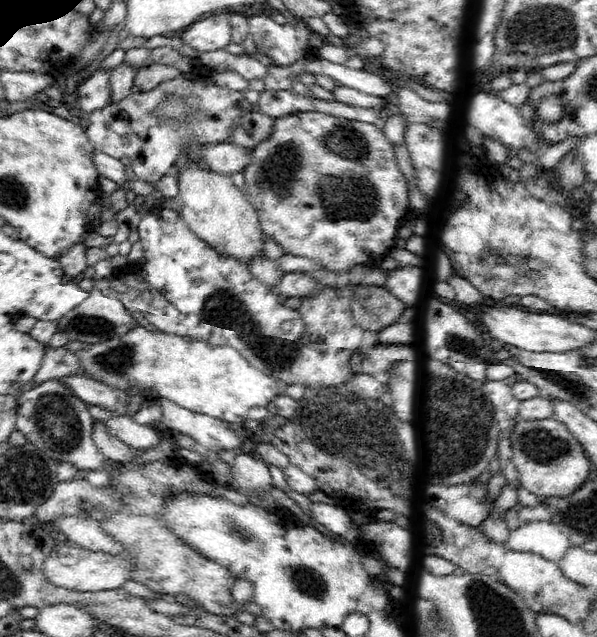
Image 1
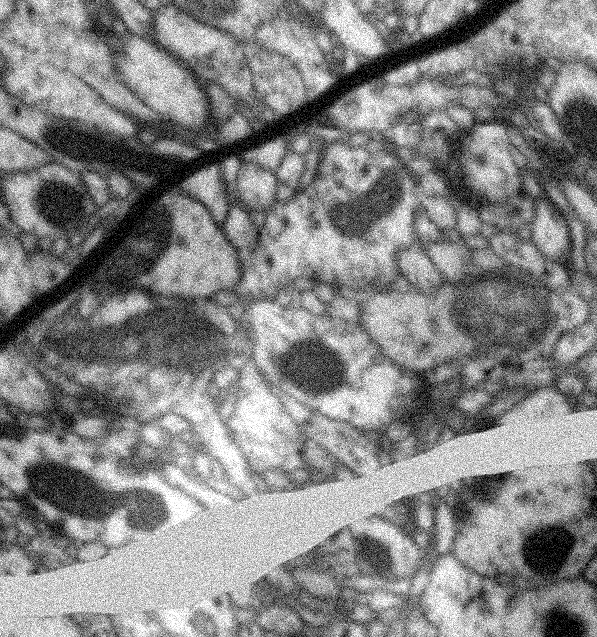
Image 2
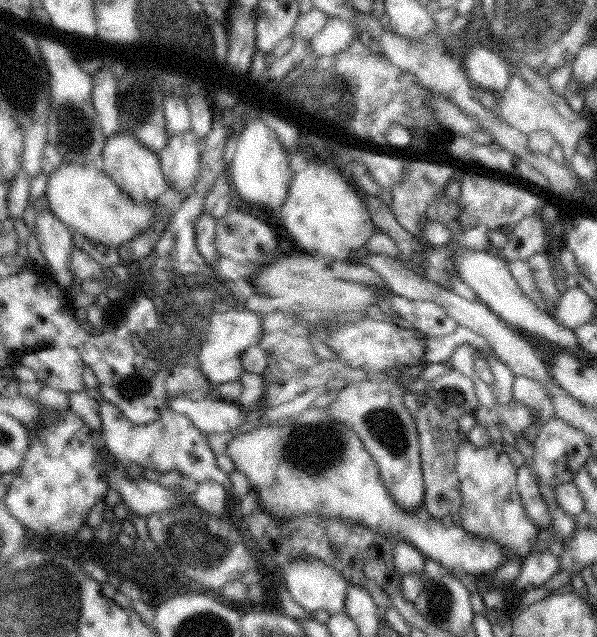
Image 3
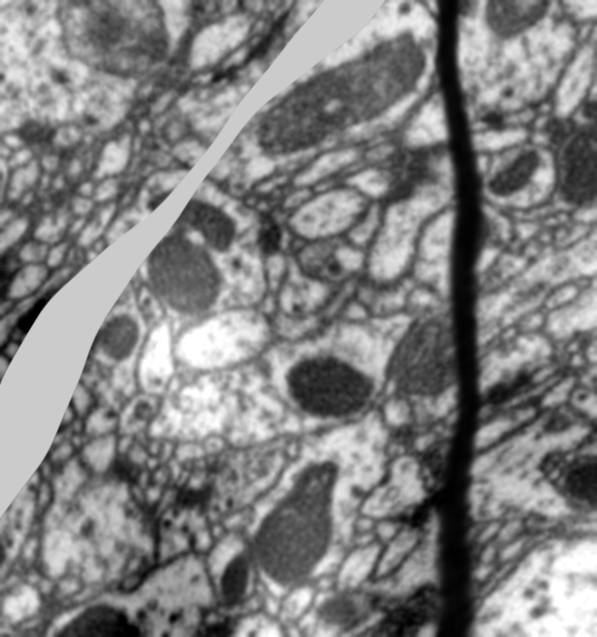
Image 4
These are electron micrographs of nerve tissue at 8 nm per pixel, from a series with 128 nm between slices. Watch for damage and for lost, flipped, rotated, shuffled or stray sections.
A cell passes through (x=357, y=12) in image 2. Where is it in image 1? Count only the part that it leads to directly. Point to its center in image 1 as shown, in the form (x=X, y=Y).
(x=490, y=117)

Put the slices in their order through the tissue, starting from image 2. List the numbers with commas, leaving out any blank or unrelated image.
2, 1, 4, 3

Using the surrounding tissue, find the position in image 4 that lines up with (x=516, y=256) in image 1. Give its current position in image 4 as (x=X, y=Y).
(x=392, y=60)

